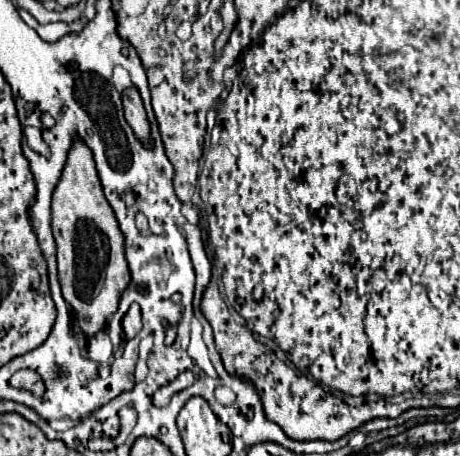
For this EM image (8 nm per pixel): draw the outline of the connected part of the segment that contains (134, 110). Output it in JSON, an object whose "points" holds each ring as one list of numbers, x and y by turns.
{"points":[[129,88,129,90,123,92,123,108,125,108,125,120,133,128,135,136,139,138,139,142,143,146,151,148,151,144,153,144,151,138,149,138,151,126,149,126,149,120,147,120,141,96,139,96,139,92,135,88]]}

